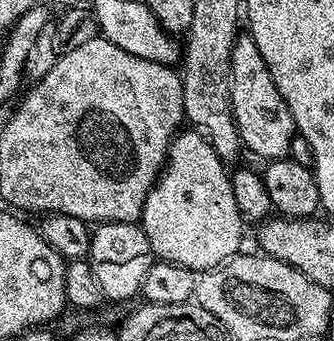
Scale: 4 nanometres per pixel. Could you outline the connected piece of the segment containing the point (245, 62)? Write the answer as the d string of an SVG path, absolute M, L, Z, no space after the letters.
M248 33L239 34L234 40L230 62L230 100L236 129L247 152L250 150L252 154L259 155L262 161L289 156L292 137L296 133L292 113L284 97L280 97L280 89L276 89L264 65L264 57L260 57L260 49L256 49L256 41L252 41Z

